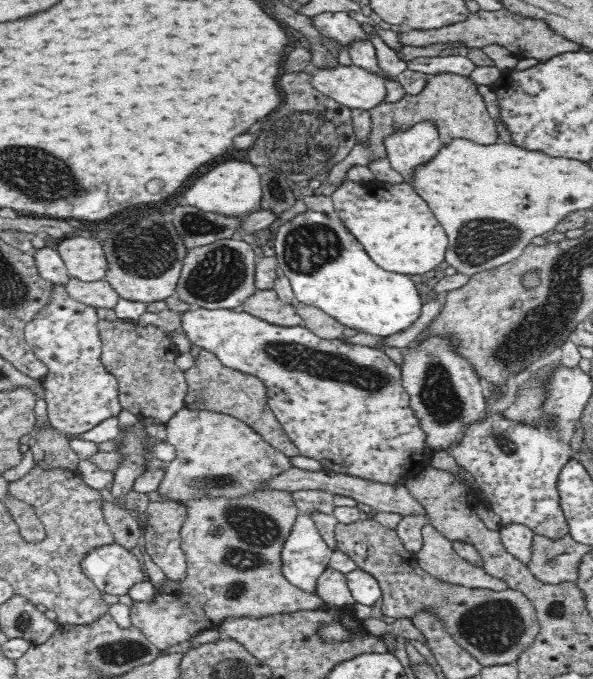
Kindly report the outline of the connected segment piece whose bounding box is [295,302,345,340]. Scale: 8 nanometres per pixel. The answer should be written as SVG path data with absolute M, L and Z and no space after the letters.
M297 302L295 307L298 314L302 317L302 325L308 328L308 330L311 330L316 336L324 340L343 336L345 326L322 309L305 305L303 302Z

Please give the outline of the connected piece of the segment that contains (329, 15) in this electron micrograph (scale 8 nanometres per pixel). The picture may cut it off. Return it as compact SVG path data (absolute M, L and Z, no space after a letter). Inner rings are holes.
M321 12L309 19L321 36L334 38L336 42L346 46L356 40L368 40L369 38L364 34L356 19L348 17L346 12Z

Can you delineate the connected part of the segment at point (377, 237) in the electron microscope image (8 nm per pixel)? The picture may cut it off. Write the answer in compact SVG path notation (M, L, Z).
M378 179L354 182L346 180L331 194L333 208L344 226L362 244L372 260L388 272L424 274L445 260L448 238L426 202L406 180L401 183Z

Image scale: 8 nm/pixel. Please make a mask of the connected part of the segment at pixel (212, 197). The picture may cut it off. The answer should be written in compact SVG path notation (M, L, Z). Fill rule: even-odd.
M226 160L214 168L210 168L204 176L200 176L196 182L192 182L184 190L184 204L192 204L200 210L209 213L220 213L234 217L247 216L258 209L262 198L261 175L256 171L256 165L242 160Z

